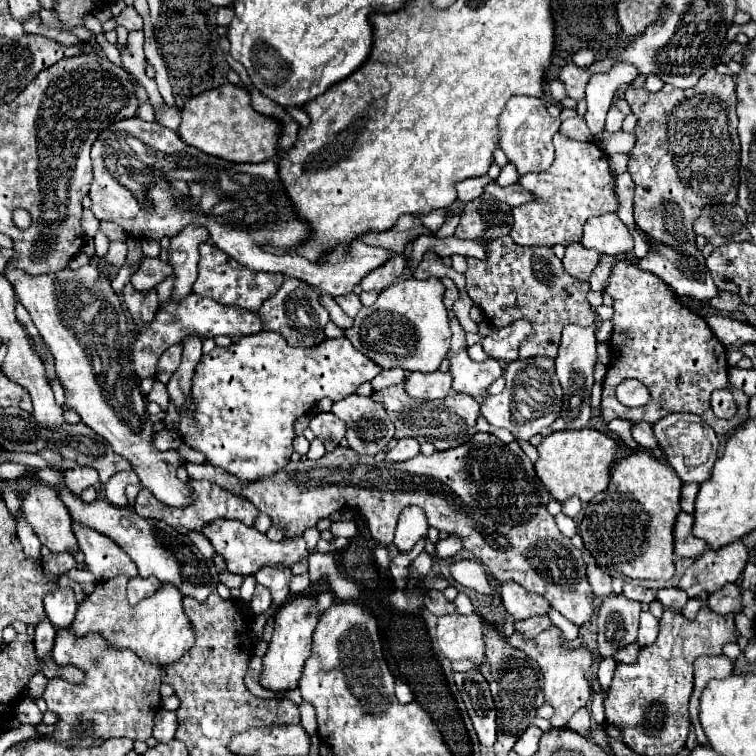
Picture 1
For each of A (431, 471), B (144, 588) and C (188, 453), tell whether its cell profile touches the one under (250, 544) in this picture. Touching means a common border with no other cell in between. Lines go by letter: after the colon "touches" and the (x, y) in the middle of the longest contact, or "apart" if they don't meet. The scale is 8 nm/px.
A: touches (293, 538)
B: apart
C: apart

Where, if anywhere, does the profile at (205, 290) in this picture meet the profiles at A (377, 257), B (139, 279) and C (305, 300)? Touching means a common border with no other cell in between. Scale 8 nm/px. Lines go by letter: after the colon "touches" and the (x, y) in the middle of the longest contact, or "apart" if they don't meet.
A: touches (243, 264)
B: apart
C: touches (271, 296)

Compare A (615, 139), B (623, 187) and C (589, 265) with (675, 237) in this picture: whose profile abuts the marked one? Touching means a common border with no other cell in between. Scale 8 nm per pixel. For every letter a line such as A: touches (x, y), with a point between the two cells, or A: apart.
A: touches (634, 141)
B: touches (632, 196)
C: apart

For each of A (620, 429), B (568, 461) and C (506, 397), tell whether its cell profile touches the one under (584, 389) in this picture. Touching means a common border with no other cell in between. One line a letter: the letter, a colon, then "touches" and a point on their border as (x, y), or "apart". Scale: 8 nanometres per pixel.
A: apart
B: touches (569, 429)
C: touches (562, 393)

